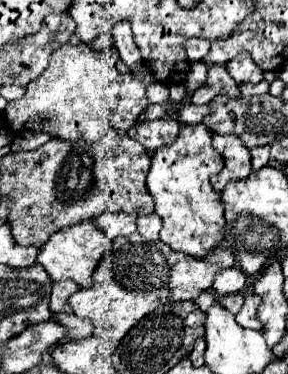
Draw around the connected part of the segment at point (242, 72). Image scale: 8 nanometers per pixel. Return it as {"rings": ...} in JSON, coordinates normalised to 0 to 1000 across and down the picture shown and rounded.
{"rings":[[[837,142],[837,152],[816,152],[809,163],[795,163],[795,174],[781,174],[781,184],[830,227],[837,222],[899,222],[913,211],[906,184],[892,184],[892,174],[878,174],[878,163],[865,163],[858,142]]]}

